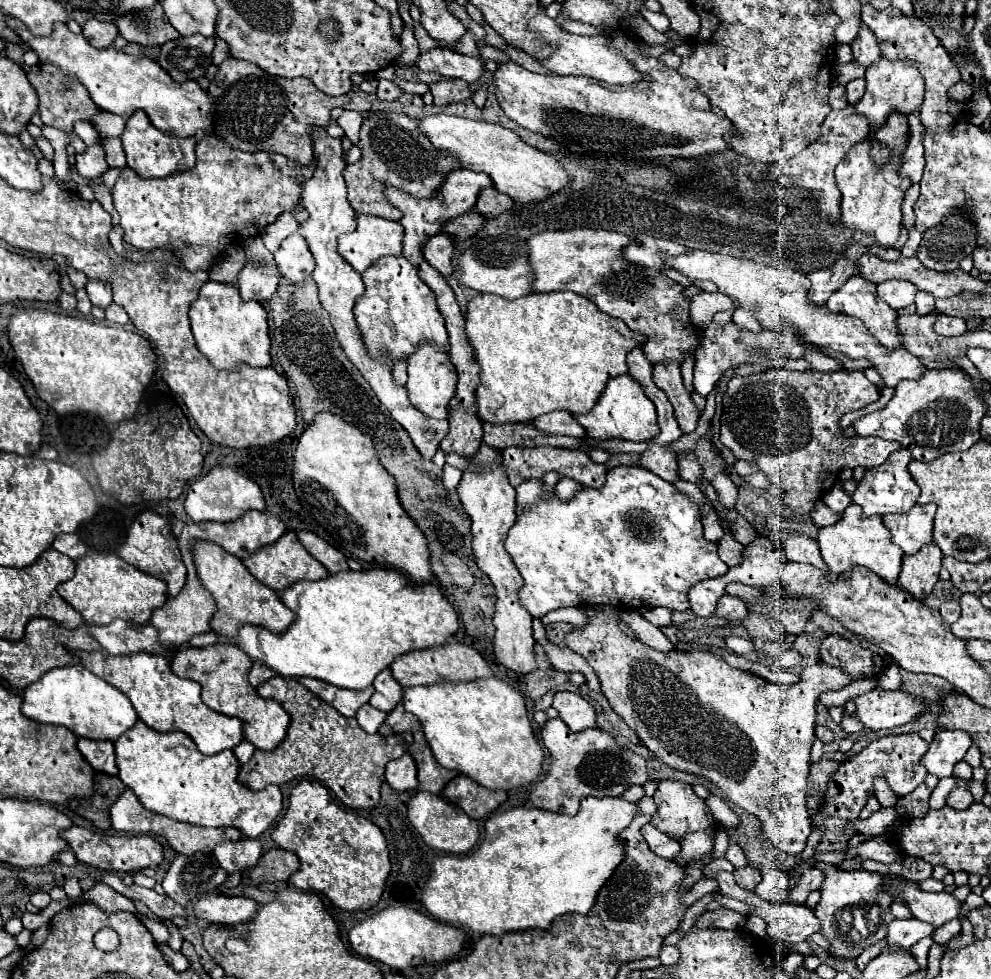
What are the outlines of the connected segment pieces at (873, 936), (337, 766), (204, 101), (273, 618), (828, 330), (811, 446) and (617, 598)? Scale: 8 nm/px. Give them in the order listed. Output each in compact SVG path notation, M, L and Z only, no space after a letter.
M817 828L810 834L806 847L801 854L804 861L810 861L812 866L824 869L826 881L822 885L822 899L814 907L816 917L822 921L822 935L832 943L832 957L838 959L856 959L866 947L878 943L886 937L888 923L894 919L890 905L894 899L880 891L880 883L884 883L882 873L870 871L836 871L830 865L816 861L814 852L824 831Z
M272 677L258 687L258 693L262 697L280 701L292 721L288 727L288 735L276 749L256 749L252 759L240 767L238 781L244 787L252 791L262 791L268 785L282 785L292 779L304 777L320 781L336 795L336 799L352 809L368 809L380 801L384 767L388 761L408 751L409 744L413 742L411 733L392 734L390 737L382 737L380 733L368 735L360 729L356 719L340 715L332 705L316 699L296 679Z
M8 17L8 25L38 53L40 61L54 63L62 71L76 75L102 111L130 117L136 109L142 109L156 129L180 139L196 137L198 133L214 133L214 99L196 81L176 83L156 61L146 57L126 55L114 47L94 49L82 35L72 33L66 23L56 23L48 37L32 35L28 27L14 17Z
M198 541L194 547L194 561L202 585L212 593L218 605L218 611L210 621L214 633L232 639L238 635L240 625L258 625L272 633L284 633L290 627L290 623L296 619L296 615L280 601L276 591L256 581L250 575L250 571L244 567L244 563L238 557L226 553L222 547L214 543Z
M692 251L680 257L670 257L666 259L666 263L668 267L684 273L690 281L704 281L704 279L714 281L724 295L738 299L742 307L754 309L756 319L760 321L762 327L782 327L788 323L808 343L820 347L826 353L838 351L848 355L850 359L868 359L874 365L874 369L882 375L886 387L896 387L898 381L902 379L920 379L926 371L920 359L908 353L906 349L888 351L886 347L876 343L876 339L866 331L864 323L860 323L858 319L852 319L850 315L844 313L828 313L826 305L810 303L806 297L810 281L800 271L774 269L774 267L752 263L748 259L736 259L730 255L720 255L710 251Z
M768 369L752 375L736 375L730 379L724 393L724 413L720 441L736 455L736 459L754 461L766 473L772 485L782 489L784 507L792 511L794 517L806 517L816 507L816 501L836 483L842 469L854 467L878 467L894 451L900 449L900 443L884 441L880 437L844 437L840 427L840 417L848 411L866 407L872 401L878 401L880 389L870 383L862 371L788 371L788 369Z
M612 467L610 471L608 471L608 479L606 479L606 483L604 483L604 487L600 487L600 489L582 489L582 491L578 491L568 503L560 503L554 495L550 497L550 499L542 499L542 481L524 481L520 487L516 487L516 511L520 513L518 515L518 521L514 523L514 527L508 531L508 539L506 539L506 551L510 553L510 557L512 557L512 561L514 561L514 565L516 565L516 569L520 571L520 575L522 575L522 579L524 579L524 587L520 589L520 593L518 593L518 597L520 597L520 603L528 609L528 613L530 615L534 615L534 617L544 617L548 611L554 611L554 609L560 609L560 607L580 607L580 605L612 605L612 607L626 607L626 609L640 609L642 605L644 607L670 607L670 609L676 609L676 611L686 611L686 609L690 609L690 603L688 603L688 589L694 585L694 583L698 583L698 581L704 581L704 579L710 579L710 577L720 577L720 575L724 575L726 571L728 571L728 565L718 557L718 549L716 549L716 543L710 543L710 541L706 541L704 539L704 535L702 535L702 523L700 523L700 511L698 511L698 507L696 507L696 503L694 501L690 501L686 495L682 495L672 483L668 483L668 481L664 481L664 479L660 479L658 475L654 475L652 471L644 471L644 467Z

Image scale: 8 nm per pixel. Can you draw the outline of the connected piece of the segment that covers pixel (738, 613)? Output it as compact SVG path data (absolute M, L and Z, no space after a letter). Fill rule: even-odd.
M722 595L718 599L718 607L716 607L718 617L730 619L730 621L742 621L746 617L746 613L748 613L748 609L742 599L736 599L730 595Z

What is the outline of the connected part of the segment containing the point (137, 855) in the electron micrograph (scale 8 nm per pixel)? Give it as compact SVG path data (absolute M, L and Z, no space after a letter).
M70 827L62 831L62 837L78 857L78 861L96 867L100 871L118 871L118 873L134 873L140 869L146 869L150 865L160 865L164 855L158 841L154 841L150 835L108 835L98 833L82 827Z

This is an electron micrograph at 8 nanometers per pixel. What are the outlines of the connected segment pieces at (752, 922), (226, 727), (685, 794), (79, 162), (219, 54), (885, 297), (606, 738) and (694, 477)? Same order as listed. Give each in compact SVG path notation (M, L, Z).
M748 915L748 923L746 923L746 929L758 937L766 937L766 923L764 919L760 917L754 917L754 915Z
M100 651L80 653L82 665L104 679L106 683L120 689L134 705L140 721L156 731L182 731L192 737L198 751L204 755L216 755L224 749L234 749L244 741L242 721L236 717L226 717L206 707L200 699L200 685L190 679L180 679L172 673L168 661L160 655L130 655L130 657L108 657Z
M660 781L658 783L658 791L654 793L654 801L658 805L658 811L654 815L654 819L650 821L650 825L654 825L658 831L666 833L668 837L682 841L682 837L686 833L694 833L694 831L706 831L706 833L716 833L718 823L714 821L708 805L704 803L704 799L700 799L692 787L688 783L682 781Z
M102 143L88 147L88 151L82 155L76 155L76 169L82 177L88 177L88 179L102 177L108 171L104 151L102 151Z
M216 39L216 47L214 47L214 53L212 53L212 61L214 65L220 65L224 59L230 57L230 51L228 51L228 45L222 41L222 39Z
M890 279L878 285L878 295L882 301L886 301L892 309L902 309L914 303L914 295L916 295L916 287L912 287L912 283L908 281L898 281L898 279Z
M550 719L542 729L542 743L552 755L550 771L530 793L530 801L538 809L576 815L582 797L620 797L630 785L644 785L650 779L646 759L632 749L620 747L612 735L602 729L570 731L562 719Z
M684 451L684 453L680 453L678 465L680 465L680 477L686 479L686 481L696 483L696 481L702 477L702 467L698 465L694 451Z

